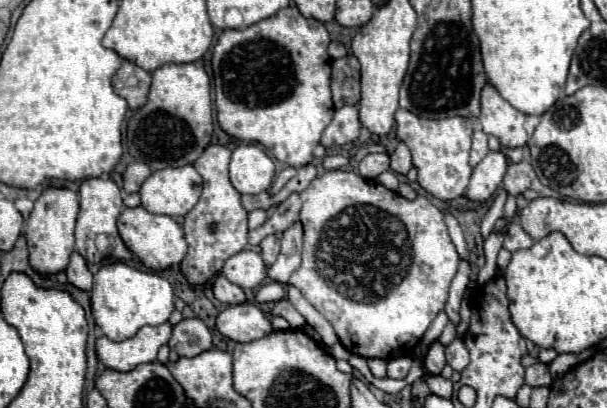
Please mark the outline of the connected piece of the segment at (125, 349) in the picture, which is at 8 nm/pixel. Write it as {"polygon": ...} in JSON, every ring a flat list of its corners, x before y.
{"polygon":[[171,323,157,327,145,325,139,333,127,341,111,341,107,337,97,339,99,361,115,371,131,371,141,363,151,363,157,359,157,351,171,337]]}

